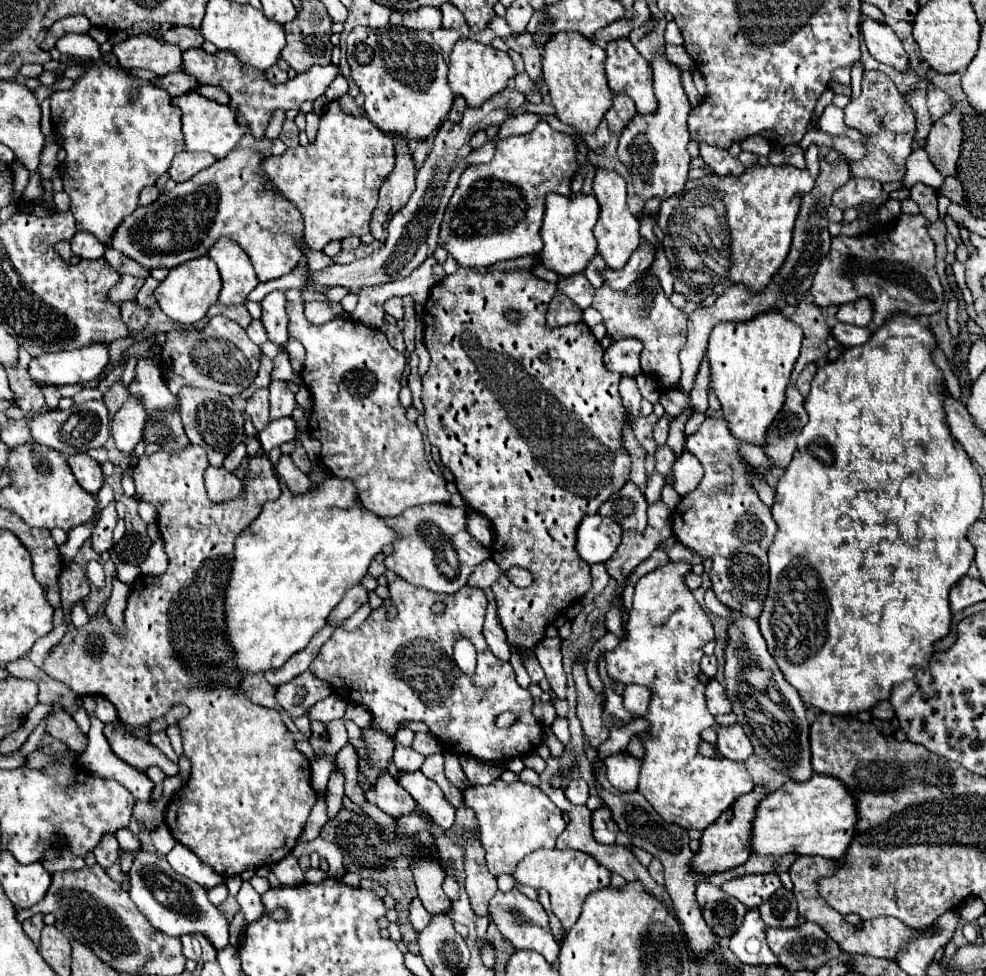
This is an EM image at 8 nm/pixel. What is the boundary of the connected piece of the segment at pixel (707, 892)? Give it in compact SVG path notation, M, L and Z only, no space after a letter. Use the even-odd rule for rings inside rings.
M707 881L697 883L697 901L703 919L717 937L731 937L747 913L747 907L741 901Z

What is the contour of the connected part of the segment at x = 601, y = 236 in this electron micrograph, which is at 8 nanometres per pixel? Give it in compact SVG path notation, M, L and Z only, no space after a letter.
M597 169L595 177L593 177L593 193L595 193L595 197L599 201L599 209L601 209L599 221L593 229L593 235L595 235L597 245L599 245L599 255L605 259L607 267L621 269L629 261L631 253L639 247L639 241L641 241L639 221L627 207L625 179L611 169Z

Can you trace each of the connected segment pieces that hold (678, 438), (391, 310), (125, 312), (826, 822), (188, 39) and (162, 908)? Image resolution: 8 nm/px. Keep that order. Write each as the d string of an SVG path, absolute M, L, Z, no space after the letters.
M687 413L679 415L679 417L675 419L675 423L671 423L671 427L669 427L669 439L667 439L667 445L669 445L677 455L683 453L683 443L685 443L683 423L685 423L685 419L687 419Z
M391 297L385 301L385 313L389 313L391 317L395 317L397 321L403 319L403 303L401 297Z
M127 301L121 307L121 321L127 325L131 333L139 333L145 327L147 317L149 317L149 311L139 307L135 301Z
M813 773L807 781L787 781L781 789L769 793L757 809L751 839L753 853L759 855L819 855L827 859L843 859L859 813L855 813L855 797L843 789L843 781Z
M177 27L177 29L169 29L163 39L169 45L177 45L181 51L187 51L191 47L201 47L201 43L205 41L199 29L193 27Z
M119 849L119 857L125 857L125 855L133 855L133 867L129 869L129 883L131 883L129 895L155 929L173 937L181 937L187 933L189 935L203 933L211 939L215 949L227 947L229 923L217 911L217 907L209 903L205 887L195 885L195 881L187 881L187 877L179 877L179 873L171 869L165 857L159 857L157 853L149 853L145 849L139 849L139 851Z

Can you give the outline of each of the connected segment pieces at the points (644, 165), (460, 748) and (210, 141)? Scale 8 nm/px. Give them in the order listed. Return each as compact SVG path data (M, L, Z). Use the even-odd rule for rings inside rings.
M657 53L651 61L653 69L653 83L657 89L659 107L653 115L642 115L637 113L635 119L625 127L623 135L619 137L617 155L625 167L629 167L635 191L643 197L659 197L667 199L675 193L683 191L683 185L687 181L689 171L689 129L687 129L687 117L689 117L689 101L683 91L681 83L681 71L667 61L665 53ZM651 145L651 149L649 149Z
M387 570L385 576L388 580L388 588L391 598L384 601L399 611L395 621L385 619L385 607L373 609L369 617L363 621L361 627L355 631L335 629L331 639L321 647L319 655L311 663L311 671L315 671L321 679L325 679L337 695L343 695L343 699L351 703L365 705L373 721L387 733L395 733L397 723L401 721L423 721L429 731L453 753L457 755L471 755L483 761L507 761L511 757L521 757L541 745L543 741L543 725L533 715L533 697L527 689L521 689L515 681L515 671L509 661L499 661L487 647L483 639L483 621L485 621L485 607L487 597L481 589L473 587L461 587L461 591L453 595L437 595L423 587L415 587L407 583L393 571ZM433 603L445 603L443 613L433 613ZM459 639L473 641L477 649L477 669L473 675L461 673L457 663L453 661L453 645ZM445 655L445 663L437 663L437 657ZM511 711L515 713L515 723L509 729L497 729L495 717L499 713Z
M187 93L183 97L175 97L173 105L177 105L183 113L183 137L185 137L185 151L207 151L217 159L223 159L231 149L235 149L235 145L239 143L239 139L243 137L243 133L247 131L245 127L239 127L235 123L235 111L227 105L219 105L199 93Z

